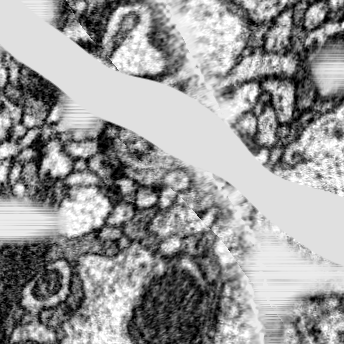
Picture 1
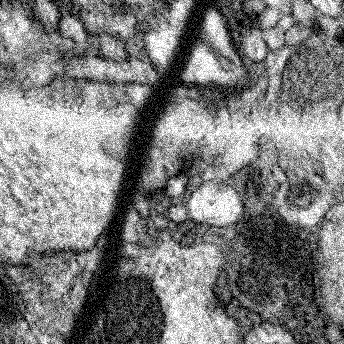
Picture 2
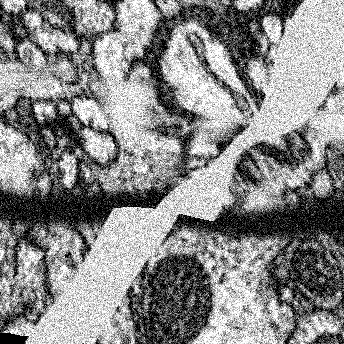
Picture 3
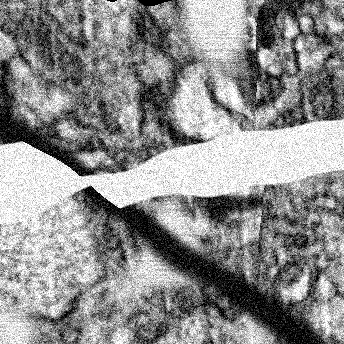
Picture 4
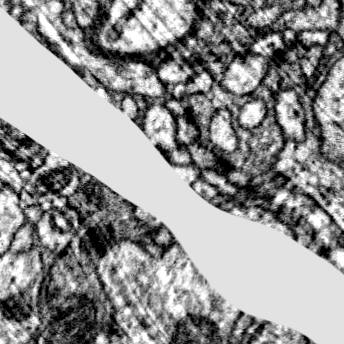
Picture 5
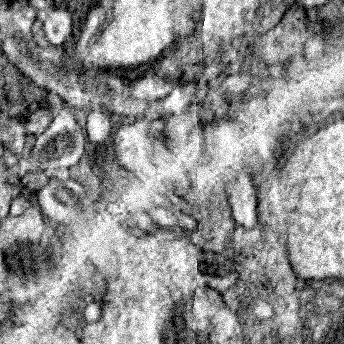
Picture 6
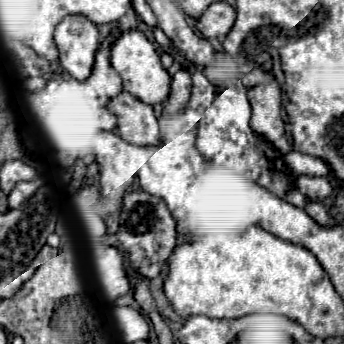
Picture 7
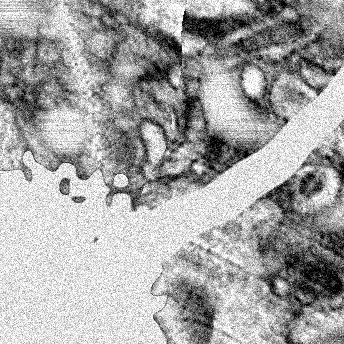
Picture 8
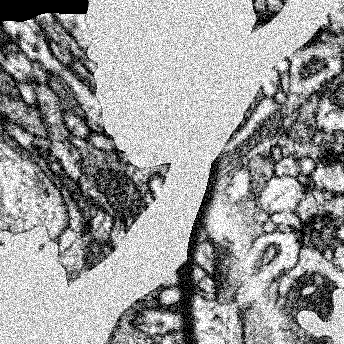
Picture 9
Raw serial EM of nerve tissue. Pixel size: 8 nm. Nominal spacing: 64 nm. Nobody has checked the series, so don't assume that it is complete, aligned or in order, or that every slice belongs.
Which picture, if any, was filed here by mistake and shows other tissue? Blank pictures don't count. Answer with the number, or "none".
7

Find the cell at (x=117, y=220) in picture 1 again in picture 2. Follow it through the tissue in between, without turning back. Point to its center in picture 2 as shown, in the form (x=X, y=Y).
(x=179, y=216)

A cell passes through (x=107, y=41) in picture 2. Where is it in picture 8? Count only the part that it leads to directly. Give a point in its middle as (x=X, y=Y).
(x=100, y=45)

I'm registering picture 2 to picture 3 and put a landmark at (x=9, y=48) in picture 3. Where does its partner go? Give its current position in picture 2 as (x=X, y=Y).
(x=50, y=26)

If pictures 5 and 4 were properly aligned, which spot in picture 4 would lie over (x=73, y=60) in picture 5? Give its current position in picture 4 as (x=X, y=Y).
(x=293, y=105)

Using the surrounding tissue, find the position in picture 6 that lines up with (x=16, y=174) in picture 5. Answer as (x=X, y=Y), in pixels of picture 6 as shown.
(x=20, y=138)

